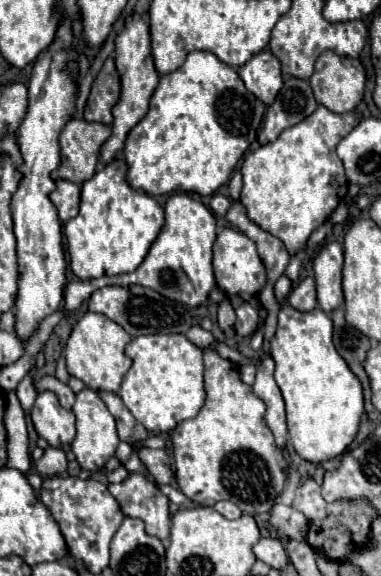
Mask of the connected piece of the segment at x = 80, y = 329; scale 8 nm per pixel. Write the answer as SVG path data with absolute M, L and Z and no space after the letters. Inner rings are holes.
M86 312L86 316L82 316L78 324L72 328L72 334L66 342L64 354L66 354L70 376L76 376L92 390L118 394L122 380L132 366L132 360L124 354L124 346L128 342L130 342L130 336L116 322L108 320L104 314Z

